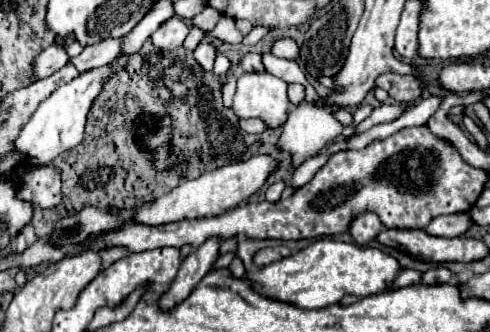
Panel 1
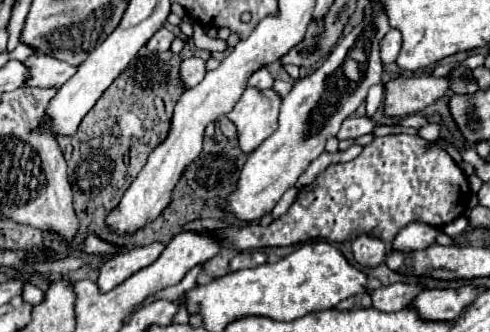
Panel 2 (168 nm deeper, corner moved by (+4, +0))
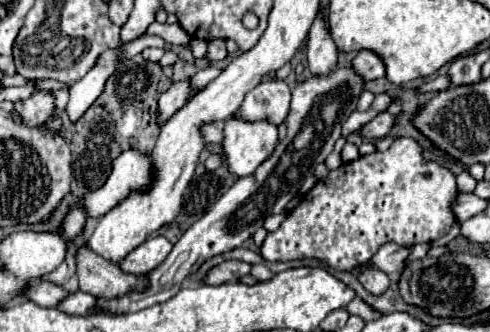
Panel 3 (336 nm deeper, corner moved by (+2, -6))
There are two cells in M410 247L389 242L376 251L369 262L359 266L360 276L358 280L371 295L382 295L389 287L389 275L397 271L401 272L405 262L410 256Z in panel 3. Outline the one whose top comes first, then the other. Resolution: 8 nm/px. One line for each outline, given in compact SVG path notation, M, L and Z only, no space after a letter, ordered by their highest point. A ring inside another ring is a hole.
M389 242L376 251L376 254L369 260L371 267L382 270L387 275L401 272L405 267L405 262L410 256L410 247L403 247L401 244Z
M365 262L365 264L359 266L359 269L360 276L358 280L371 295L382 295L391 284L389 275L382 272L382 270L378 270L378 268L371 267L370 262Z

